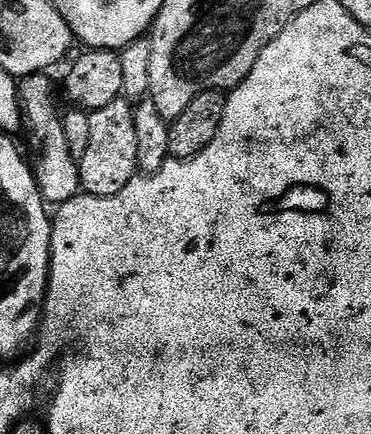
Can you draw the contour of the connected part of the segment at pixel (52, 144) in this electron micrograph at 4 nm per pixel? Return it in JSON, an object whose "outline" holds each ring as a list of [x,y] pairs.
{"outline":[[[47,73],[28,75],[21,83],[21,102],[26,126],[31,127],[31,135],[40,147],[39,160],[33,163],[35,180],[39,183],[39,192],[51,205],[68,203],[74,195],[80,194],[79,164],[76,156],[71,154],[69,141],[65,141],[63,115],[55,104],[55,87],[51,84],[52,76]]]}

